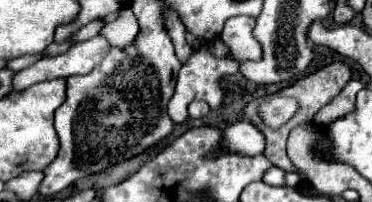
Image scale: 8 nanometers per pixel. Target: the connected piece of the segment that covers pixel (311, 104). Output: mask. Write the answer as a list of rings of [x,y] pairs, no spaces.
[[[333,62],[283,88],[283,96],[293,96],[299,100],[299,112],[291,118],[291,126],[313,122],[313,116],[335,96],[339,96],[339,92],[345,88],[351,76],[353,72],[349,64]]]

